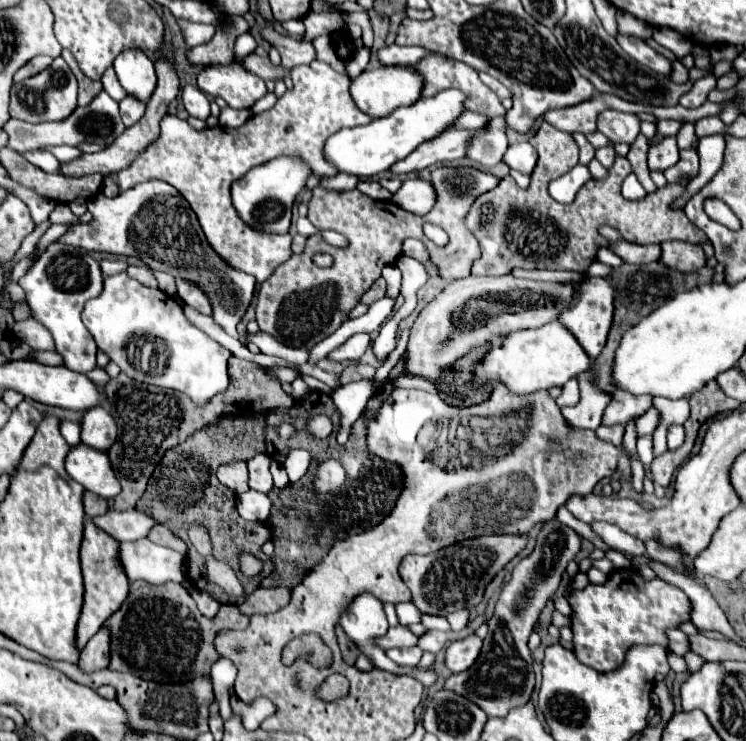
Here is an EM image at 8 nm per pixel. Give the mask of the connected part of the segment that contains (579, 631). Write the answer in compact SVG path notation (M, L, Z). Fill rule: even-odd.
M618 569L604 585L588 585L586 589L568 597L574 615L574 653L580 661L596 671L612 671L624 661L624 653L632 645L664 645L664 629L690 621L690 601L674 585L666 585L658 577L646 583L636 571Z

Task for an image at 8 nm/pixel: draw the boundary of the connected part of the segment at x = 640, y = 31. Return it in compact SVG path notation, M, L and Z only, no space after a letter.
M618 11L616 19L618 19L618 33L622 33L622 35L634 35L634 37L640 37L644 41L652 37L652 27L648 23L632 17L630 13Z

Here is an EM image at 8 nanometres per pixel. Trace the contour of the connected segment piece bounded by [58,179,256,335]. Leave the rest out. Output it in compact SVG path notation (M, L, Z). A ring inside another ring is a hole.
M150 179L134 185L132 189L120 191L120 195L114 199L98 193L96 197L88 199L88 211L94 219L90 223L78 223L70 227L58 241L82 247L86 251L140 257L150 269L166 271L174 277L200 283L200 287L204 287L212 301L212 317L216 319L216 323L222 325L226 333L236 335L236 325L250 305L256 279L234 271L212 251L212 247L208 247L196 213L178 193L178 189L174 189L166 181Z

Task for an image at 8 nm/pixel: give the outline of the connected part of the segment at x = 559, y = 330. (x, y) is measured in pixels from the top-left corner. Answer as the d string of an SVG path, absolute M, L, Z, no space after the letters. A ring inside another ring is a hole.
M552 321L538 329L514 331L504 339L502 345L492 345L484 361L476 367L476 381L504 381L512 393L532 393L562 387L568 379L588 371L590 363L592 361L578 339L560 321Z

